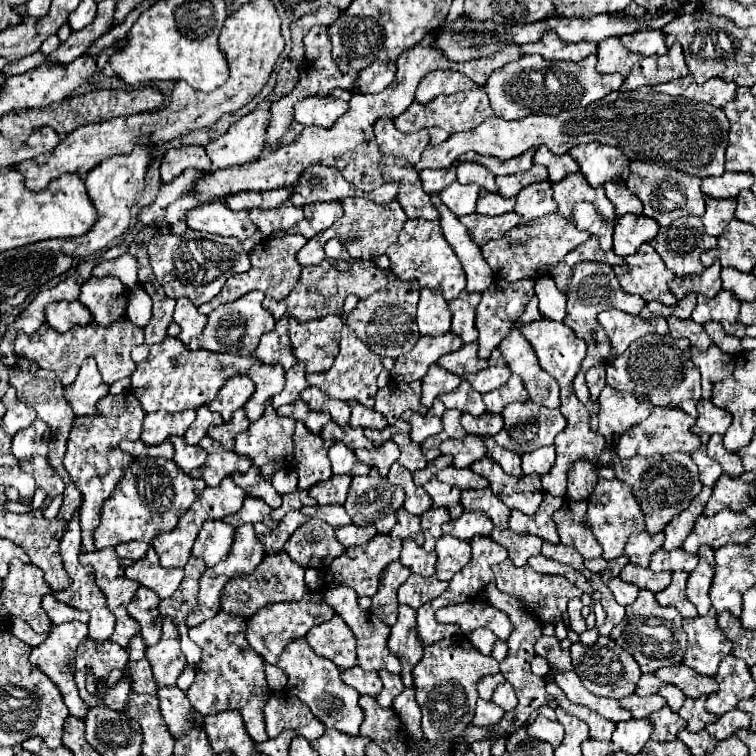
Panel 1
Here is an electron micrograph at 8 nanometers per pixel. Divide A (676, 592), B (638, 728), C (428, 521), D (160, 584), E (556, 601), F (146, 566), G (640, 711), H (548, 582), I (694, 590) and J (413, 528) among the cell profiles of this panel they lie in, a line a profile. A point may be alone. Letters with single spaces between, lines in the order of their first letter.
A
B
C
D F
E H
G
I
J

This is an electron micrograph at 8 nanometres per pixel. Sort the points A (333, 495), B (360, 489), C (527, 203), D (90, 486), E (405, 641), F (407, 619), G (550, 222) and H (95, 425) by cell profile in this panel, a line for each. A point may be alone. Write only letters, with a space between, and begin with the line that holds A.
A
B
C
D H
E F
G

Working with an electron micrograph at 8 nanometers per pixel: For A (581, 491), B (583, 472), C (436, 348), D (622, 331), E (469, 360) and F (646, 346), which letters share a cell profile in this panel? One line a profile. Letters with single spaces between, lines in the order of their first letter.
A B
C
D
E
F

